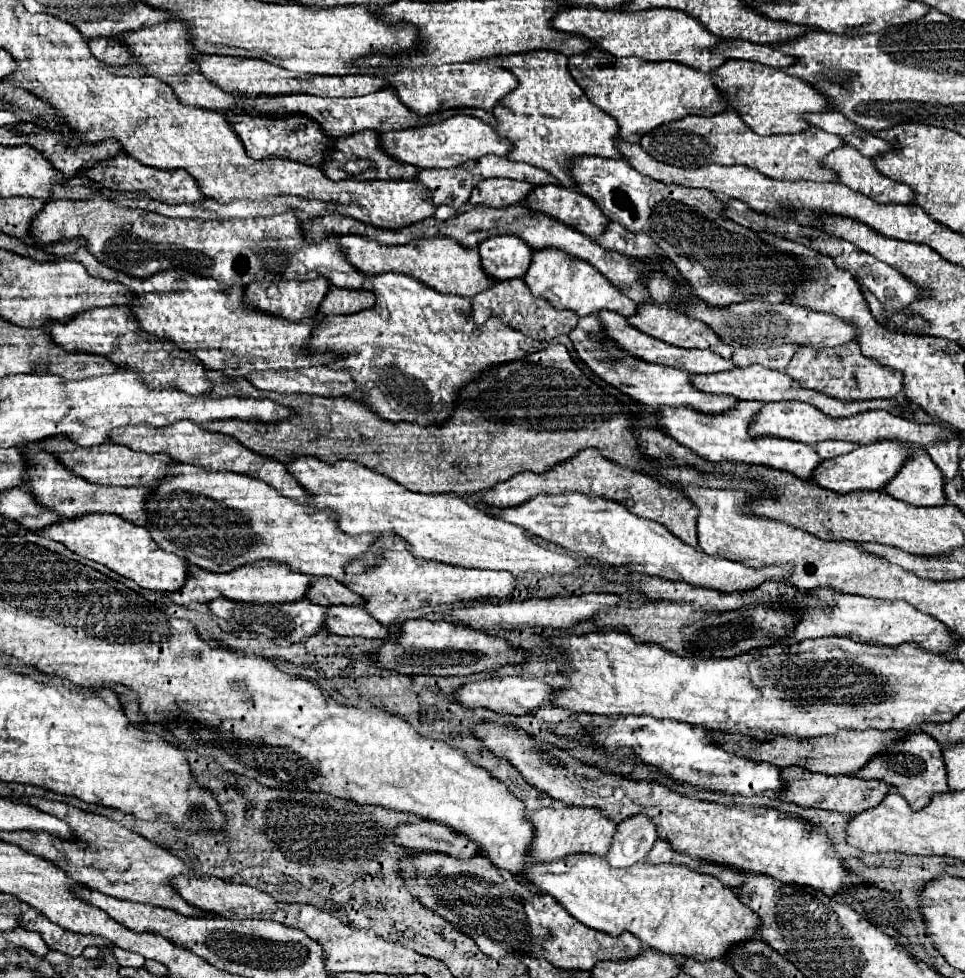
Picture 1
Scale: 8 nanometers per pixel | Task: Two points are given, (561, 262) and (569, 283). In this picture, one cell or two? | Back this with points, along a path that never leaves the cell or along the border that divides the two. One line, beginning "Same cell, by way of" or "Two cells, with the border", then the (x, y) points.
Same cell, by way of (563, 274)

